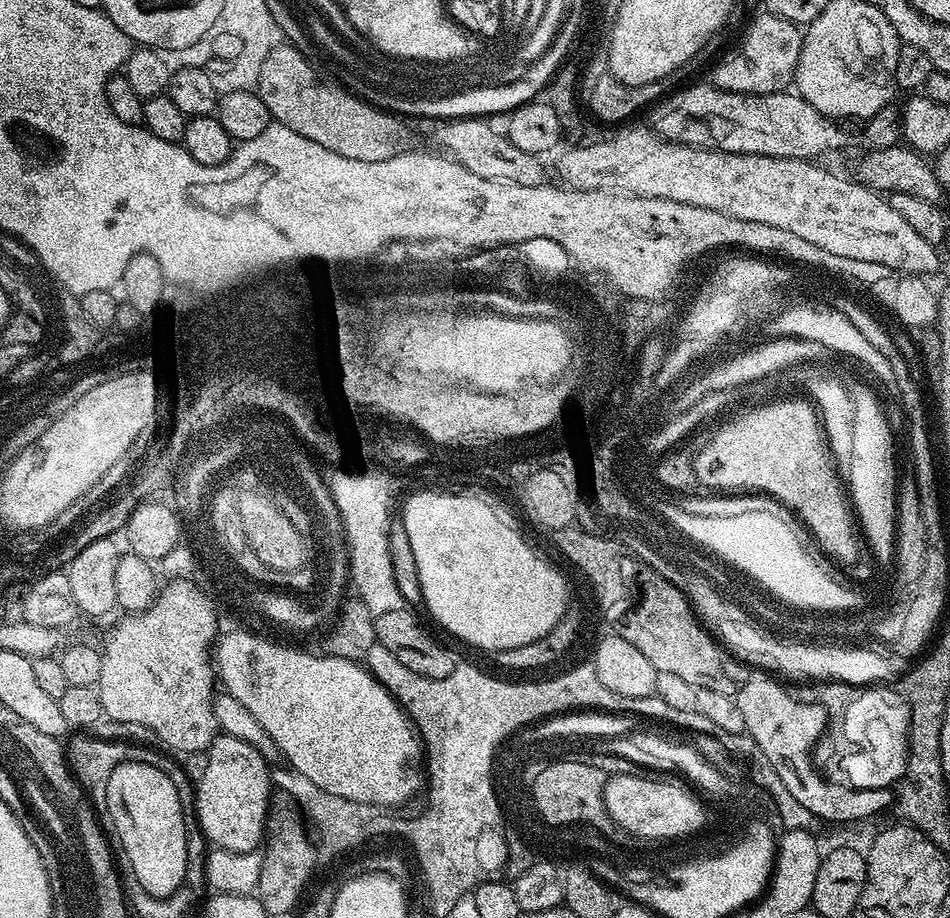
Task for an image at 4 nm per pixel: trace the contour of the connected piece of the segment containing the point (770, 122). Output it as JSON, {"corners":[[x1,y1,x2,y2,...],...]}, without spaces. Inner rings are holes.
{"corners":[[706,82,681,90,664,97,649,111,649,127,661,139,672,143,720,152,792,159,814,160,826,152,850,146,857,153,866,154,865,134,850,134,843,125,810,106,799,93,785,90,764,96,744,96,740,92,722,91]]}

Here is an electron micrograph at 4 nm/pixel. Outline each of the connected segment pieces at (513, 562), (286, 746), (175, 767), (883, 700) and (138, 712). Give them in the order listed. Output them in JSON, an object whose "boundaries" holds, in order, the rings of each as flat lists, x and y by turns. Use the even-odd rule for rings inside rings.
{"boundaries":[[[413,491,413,496,404,504,404,532,408,535,408,548,412,551,412,560,416,563,416,576,420,579,420,592,424,595,424,604,428,612,449,632,476,648,485,648,489,654,505,652,514,646,526,646,526,642,534,642,550,630,558,621,564,619,568,608,568,584,564,576,552,564,547,564,490,505,476,494,453,494,451,491]],[[257,634,254,638,254,656,256,656,256,660,258,660,258,674,262,676,260,678,260,684,264,686,264,688,268,688,268,690,272,690,272,694,270,694,270,698,268,700,264,700,264,702,252,702,254,704,254,708,256,708,256,713,254,713,254,718,258,720,258,722,261,723,262,728,266,732,266,734,269,735,269,738,271,738,275,744,275,751,279,753,281,756,284,755,286,759,289,760,287,763,290,765,290,768,293,770,293,772,297,772,300,775,305,775,306,778,310,780,310,782,314,783,315,786,321,787,322,790,324,790,327,794,337,795,338,798,344,798,349,799,350,802,356,802,356,803,366,803,371,804,374,807,383,808,385,810,391,810,392,807,395,806,395,804,404,804,407,802,408,799,411,798,412,795,415,794,416,791,421,791,422,788,422,744,421,741,418,739,417,733,414,731,413,725,410,723,407,716,404,715,403,708,400,707,399,704,397,704,396,699,392,697,388,693,387,690,380,685,380,683,377,682,373,678,373,676,368,672,367,667,361,666,357,661,354,660,343,660,341,657,336,657,333,654,327,654,327,656,315,656,312,652,303,652,300,648,287,648,284,644,275,644,272,640,267,640,267,638,264,636,264,634]],[[96,734,73,735,67,741,69,744,66,744,66,759,72,775,76,777,77,783,84,789,97,817,104,818,108,815,106,786,110,782,110,774,114,774,114,766,118,766,122,762,146,762,146,766,158,766,158,770,162,770,162,774,166,774,166,778,170,778,170,782,176,784,182,802,182,814,188,816,186,828,192,828,188,835,192,837,192,840,201,840,204,837,204,831,200,828,200,819,196,813,194,781,188,777,186,770,182,770,179,759,175,755,164,750,155,752,154,749,143,748,140,744,127,744,124,740,99,740,98,737,92,735]],[[868,686,860,693,862,693,861,696,853,695,851,699,849,699,848,704,843,707,838,718,836,718,840,720,833,719,831,721,830,727,823,737,826,742,825,754,823,755,824,764,828,764,832,773,839,777,839,779,850,788,892,788,893,786,899,785,900,781,904,778,905,772,908,770,908,742,910,733,913,730,910,702,899,690,892,686]],[[191,578,185,580,172,580,168,585,161,587,156,593,156,599,152,605,148,607,148,612,152,614,152,620,144,620,144,612,133,612,131,614,121,615,121,620,111,630,106,646,103,645,101,656,103,658,103,668,99,674,99,682,97,684,97,692,99,700,102,702,105,717,111,718,120,724,137,724,140,728,149,728,158,739,161,740,165,749,171,750,173,753,179,754,182,752,202,752,209,748,212,741,218,735,218,727,212,709,214,699,214,691,212,687,217,687,218,677,214,671,214,641,217,639,218,631,216,632,216,612,217,609,210,602,206,602,206,596,201,595,201,591,196,592,197,587]]]}

